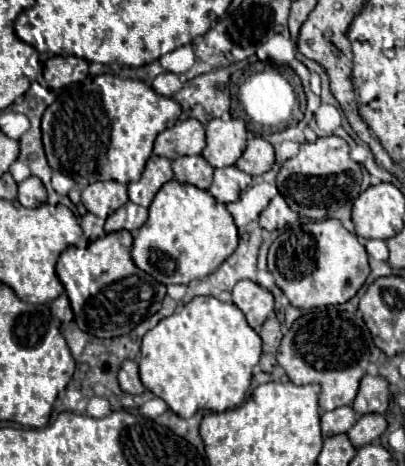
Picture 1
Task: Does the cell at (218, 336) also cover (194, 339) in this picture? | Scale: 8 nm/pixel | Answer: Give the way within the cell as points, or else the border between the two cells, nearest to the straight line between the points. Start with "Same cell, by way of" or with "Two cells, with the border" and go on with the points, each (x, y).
Same cell, by way of (206, 337)

